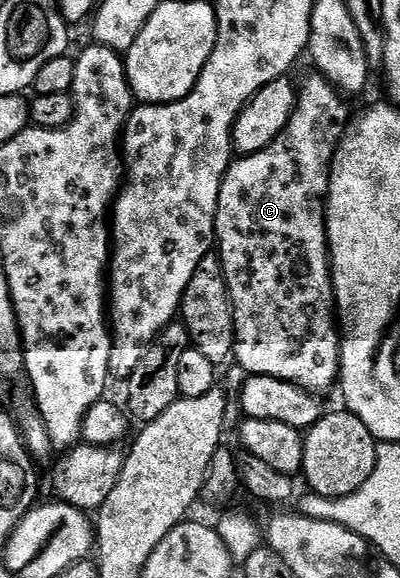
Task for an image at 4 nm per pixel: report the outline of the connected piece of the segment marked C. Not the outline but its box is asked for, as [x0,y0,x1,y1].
[213,77,351,392]

